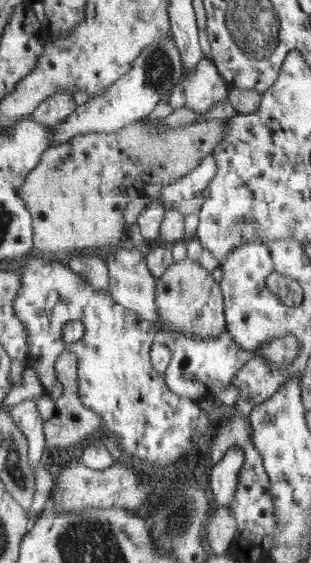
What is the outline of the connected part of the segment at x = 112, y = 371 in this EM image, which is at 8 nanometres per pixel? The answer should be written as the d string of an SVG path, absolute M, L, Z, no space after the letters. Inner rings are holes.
M32 254L22 269L22 287L16 297L16 314L28 330L30 342L30 358L28 366L36 368L38 378L42 380L46 393L50 398L58 400L66 393L66 386L56 376L56 360L62 352L74 352L78 356L78 390L82 404L90 407L96 414L104 417L108 430L118 436L120 447L136 458L147 460L153 470L175 465L180 456L198 449L202 438L206 438L206 430L210 428L210 416L200 409L198 403L186 397L180 397L166 386L164 377L154 368L151 358L153 342L160 337L157 326L150 319L118 304L108 291L96 289L82 273L74 271L67 261L48 259L40 254ZM80 320L85 328L83 337L74 342L64 340L64 328L68 322Z

